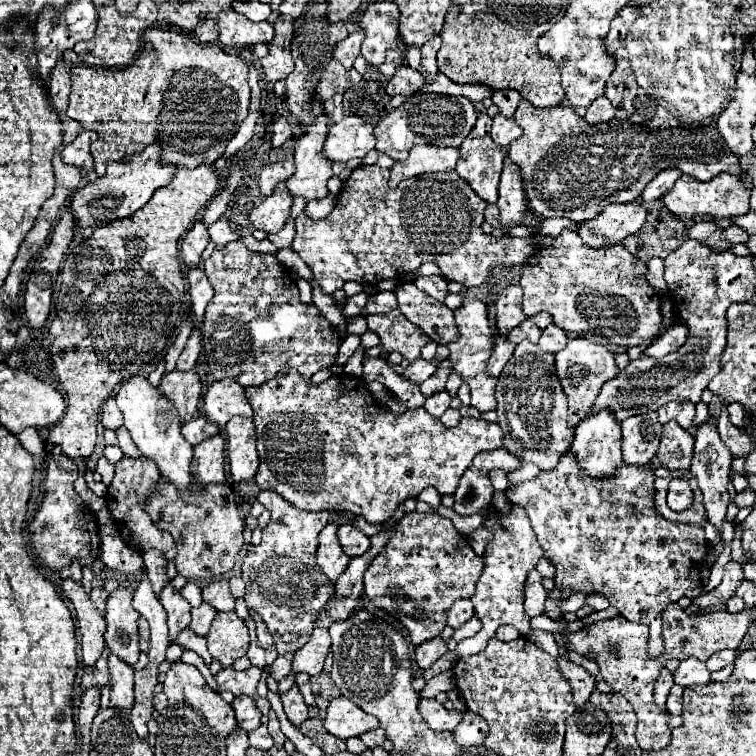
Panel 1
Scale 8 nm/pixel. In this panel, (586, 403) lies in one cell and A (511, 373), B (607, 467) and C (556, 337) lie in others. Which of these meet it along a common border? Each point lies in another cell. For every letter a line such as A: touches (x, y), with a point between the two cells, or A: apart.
A: touches (563, 393)
B: touches (582, 419)
C: touches (563, 347)

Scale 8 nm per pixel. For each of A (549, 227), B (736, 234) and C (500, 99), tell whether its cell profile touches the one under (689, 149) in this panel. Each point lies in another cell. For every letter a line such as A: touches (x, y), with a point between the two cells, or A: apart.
A: touches (560, 216)
B: apart
C: touches (516, 107)

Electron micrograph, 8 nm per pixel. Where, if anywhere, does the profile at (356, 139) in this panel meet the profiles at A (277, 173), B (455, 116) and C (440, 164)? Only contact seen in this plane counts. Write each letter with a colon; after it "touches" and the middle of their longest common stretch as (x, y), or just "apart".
A: apart
B: touches (375, 136)
C: apart

